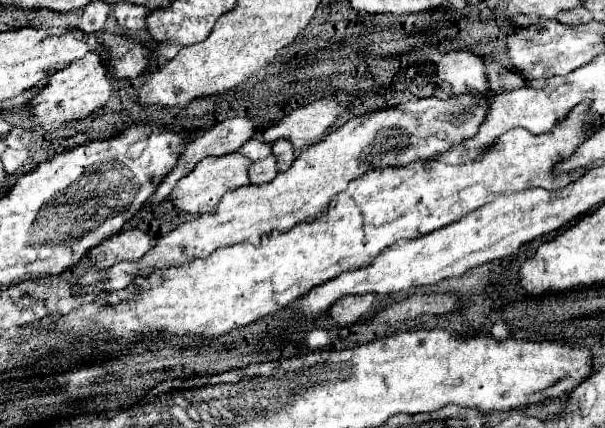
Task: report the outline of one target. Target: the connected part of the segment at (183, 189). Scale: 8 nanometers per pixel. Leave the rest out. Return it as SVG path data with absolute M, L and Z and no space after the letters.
M234 152L234 154L226 154L226 156L220 156L220 158L204 158L196 164L196 168L186 176L182 178L174 192L170 194L170 200L184 212L188 214L206 214L206 212L214 212L218 208L218 202L220 198L228 192L228 190L234 190L234 188L240 188L244 184L250 184L250 178L248 178L248 168L252 166L252 160L244 160L244 156L240 152Z

